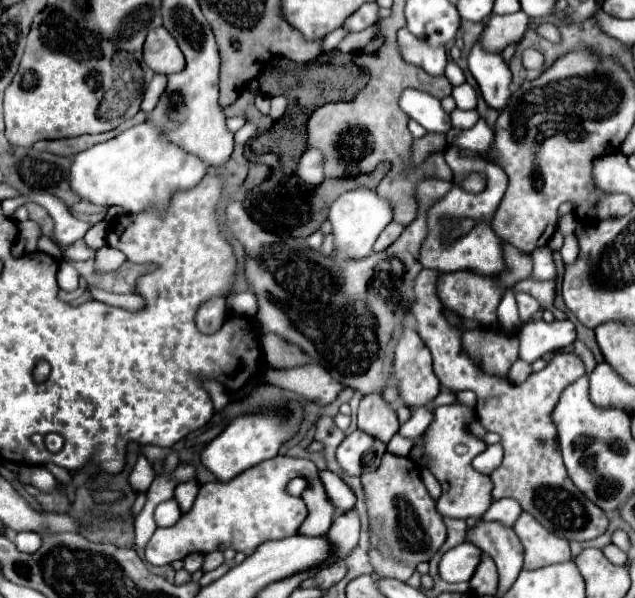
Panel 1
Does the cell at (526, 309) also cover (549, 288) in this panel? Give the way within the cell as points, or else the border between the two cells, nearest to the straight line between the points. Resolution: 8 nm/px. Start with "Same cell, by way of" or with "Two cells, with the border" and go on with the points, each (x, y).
Two cells, with the border (517, 292), (529, 293), (530, 295), (532, 295), (532, 297), (535, 297), (540, 302), (542, 309)

